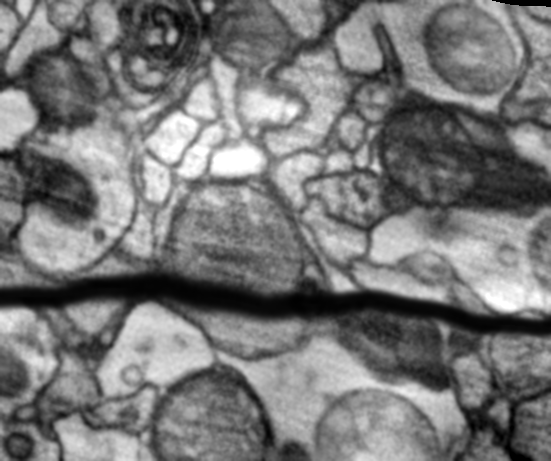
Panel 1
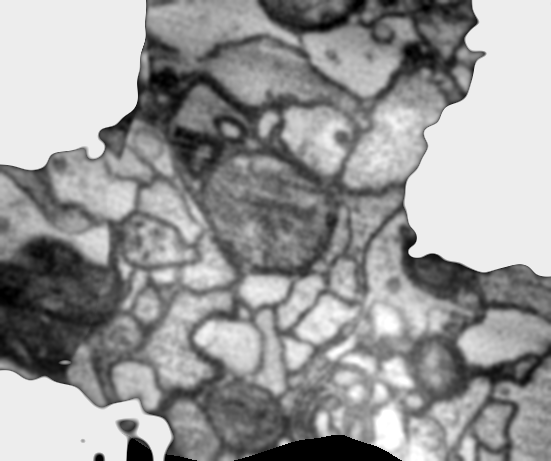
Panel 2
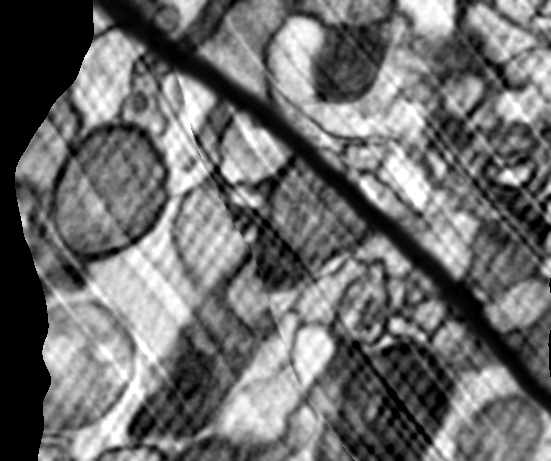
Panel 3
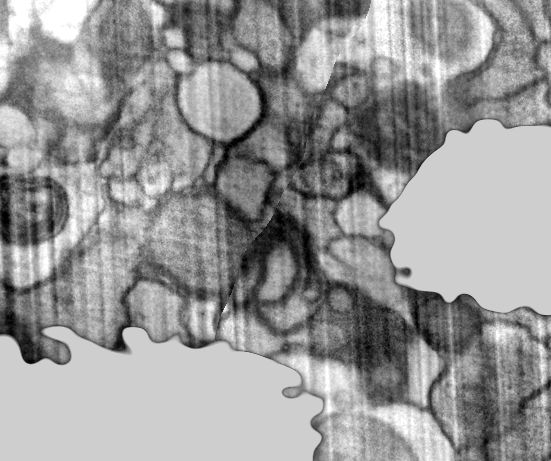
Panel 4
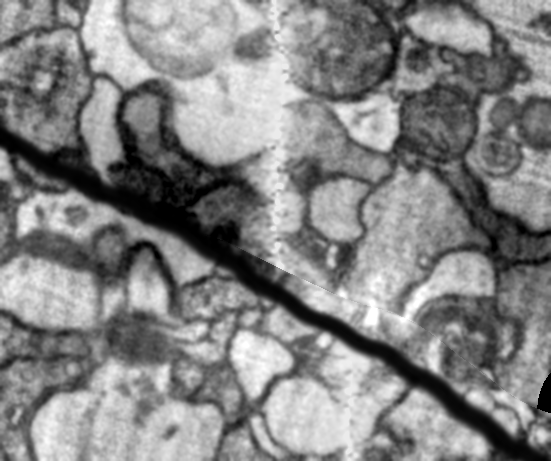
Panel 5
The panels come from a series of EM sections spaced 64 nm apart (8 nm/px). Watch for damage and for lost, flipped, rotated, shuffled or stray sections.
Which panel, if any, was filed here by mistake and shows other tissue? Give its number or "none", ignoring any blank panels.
none

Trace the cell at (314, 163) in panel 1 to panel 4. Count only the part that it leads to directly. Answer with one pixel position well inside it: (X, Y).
(246, 185)

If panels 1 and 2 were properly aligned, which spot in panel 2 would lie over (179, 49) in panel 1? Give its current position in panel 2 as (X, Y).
(314, 406)

